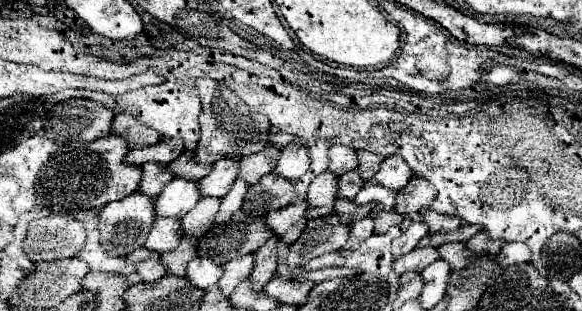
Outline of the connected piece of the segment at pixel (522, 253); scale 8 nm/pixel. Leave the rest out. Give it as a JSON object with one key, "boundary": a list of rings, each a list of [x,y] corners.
{"boundary":[[[505,243],[497,255],[499,265],[509,267],[509,265],[519,265],[531,261],[531,251],[525,243]]]}

